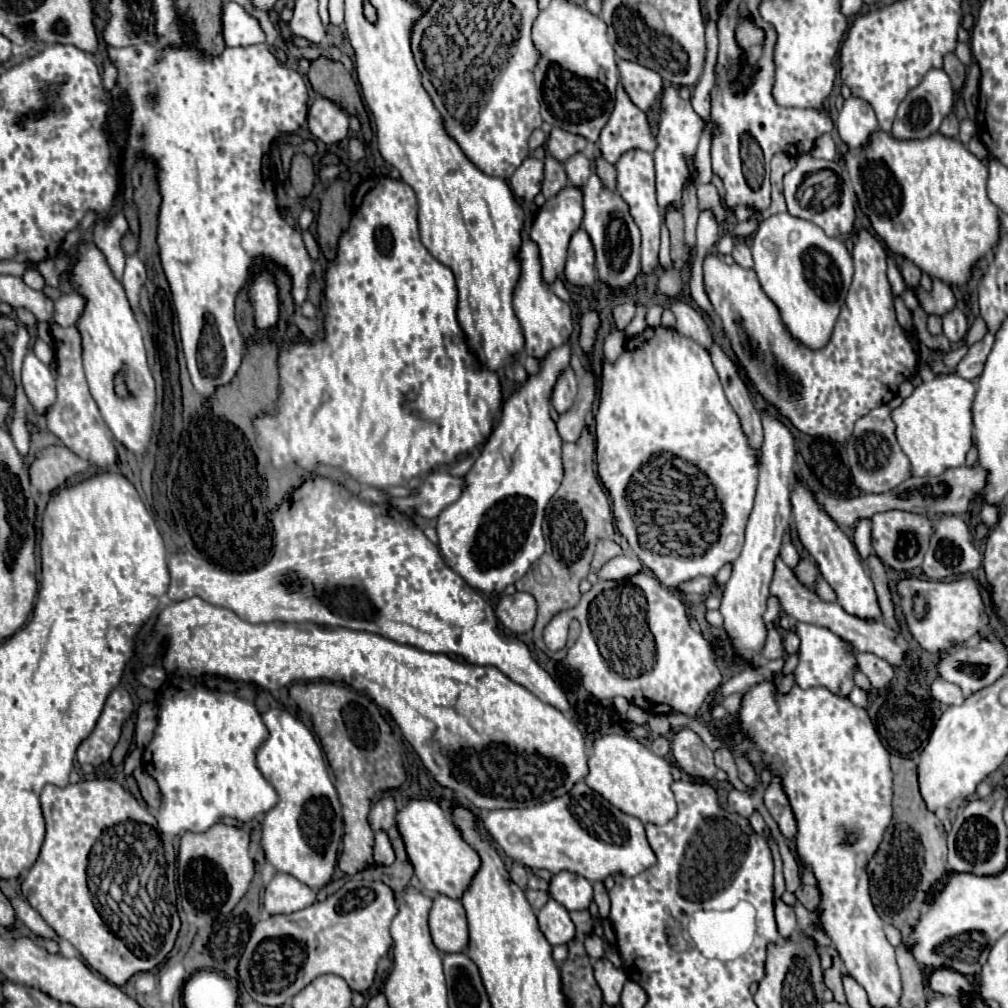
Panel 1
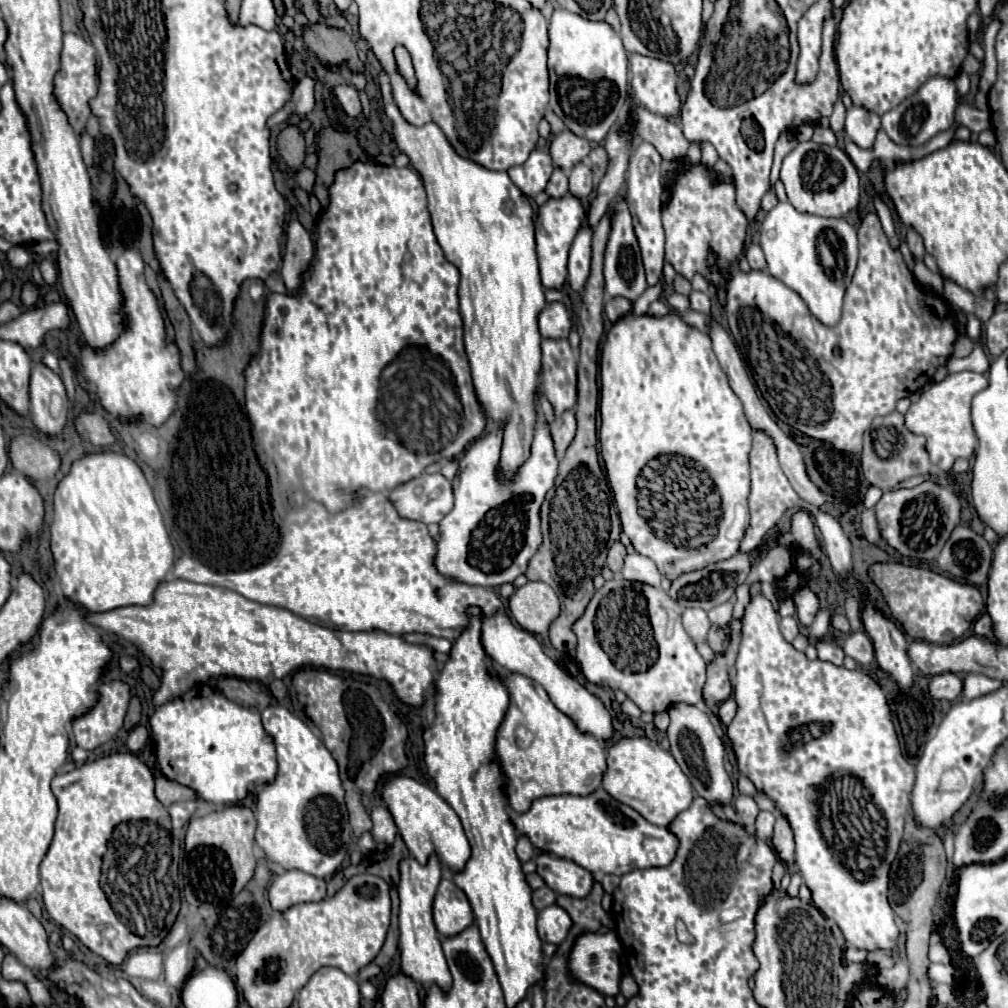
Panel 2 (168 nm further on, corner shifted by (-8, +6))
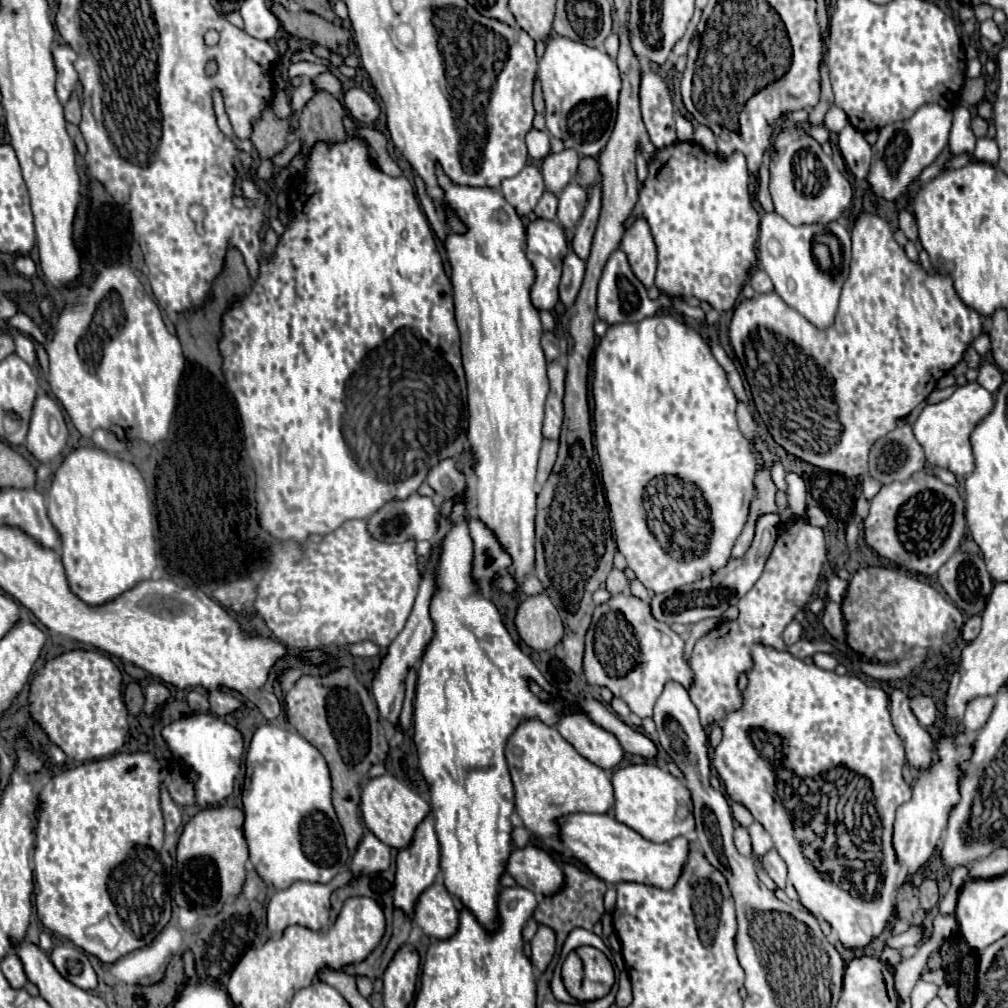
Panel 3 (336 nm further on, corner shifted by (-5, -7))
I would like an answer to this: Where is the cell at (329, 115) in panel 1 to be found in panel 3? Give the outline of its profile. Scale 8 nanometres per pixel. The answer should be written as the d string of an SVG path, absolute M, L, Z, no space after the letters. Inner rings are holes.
M361 88L347 90L343 106L347 108L347 112L353 120L357 120L359 124L365 124L365 126L371 126L379 116L377 102L369 94L365 94Z

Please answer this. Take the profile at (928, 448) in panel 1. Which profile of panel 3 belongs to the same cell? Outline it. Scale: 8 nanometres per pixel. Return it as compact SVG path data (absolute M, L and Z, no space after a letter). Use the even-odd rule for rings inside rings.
M969 382L965 386L957 386L955 392L937 404L927 404L919 418L913 424L913 434L917 442L923 446L925 458L931 466L945 468L955 476L967 476L973 472L973 452L969 444L969 434L975 424L987 416L993 408L993 396L977 382Z

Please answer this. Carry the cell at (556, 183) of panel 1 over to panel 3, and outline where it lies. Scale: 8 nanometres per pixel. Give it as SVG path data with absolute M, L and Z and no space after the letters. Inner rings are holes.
M549 190L543 192L537 208L535 208L535 214L539 218L547 218L547 220L557 220L557 196Z

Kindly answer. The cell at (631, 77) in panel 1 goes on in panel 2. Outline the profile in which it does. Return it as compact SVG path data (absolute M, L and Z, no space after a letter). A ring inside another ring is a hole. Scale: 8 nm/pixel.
M630 55L630 63L630 85L638 103L644 105L650 113L662 117L678 117L680 99L676 93L678 75L674 65L644 55Z

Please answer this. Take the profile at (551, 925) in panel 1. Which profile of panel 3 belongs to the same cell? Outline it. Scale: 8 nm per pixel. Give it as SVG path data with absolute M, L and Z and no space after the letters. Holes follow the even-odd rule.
M539 926L537 934L531 940L531 952L533 952L533 964L539 970L545 970L555 954L555 932L547 926Z

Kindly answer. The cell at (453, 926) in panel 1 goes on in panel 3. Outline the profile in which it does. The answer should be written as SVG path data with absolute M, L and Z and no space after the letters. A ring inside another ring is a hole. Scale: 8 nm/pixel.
M433 884L419 896L413 920L429 938L447 940L459 928L459 910L447 888Z

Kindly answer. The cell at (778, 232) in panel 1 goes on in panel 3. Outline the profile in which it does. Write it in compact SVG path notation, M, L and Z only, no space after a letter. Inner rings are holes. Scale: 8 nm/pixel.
M777 212L765 214L761 218L761 234L759 234L761 268L769 274L771 282L775 286L775 292L783 298L783 302L787 302L791 308L801 312L819 330L829 328L835 320L841 286L849 276L849 262L851 262L851 236L839 222L831 222L825 226L821 226L821 224L793 226ZM819 234L833 234L841 244L843 262L839 268L839 276L827 274L817 266L817 260L813 256L813 242Z

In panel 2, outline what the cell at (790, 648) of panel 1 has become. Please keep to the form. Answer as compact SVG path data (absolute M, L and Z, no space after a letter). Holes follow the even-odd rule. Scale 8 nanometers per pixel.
M802 587L802 589L794 595L794 603L796 603L798 621L800 621L804 627L810 627L810 623L814 621L814 615L816 615L818 609L820 609L818 595L816 595L810 587Z

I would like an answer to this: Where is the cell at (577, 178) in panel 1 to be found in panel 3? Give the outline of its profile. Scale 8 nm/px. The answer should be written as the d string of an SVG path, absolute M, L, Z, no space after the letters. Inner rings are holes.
M567 184L567 188L559 194L559 212L557 212L557 218L559 218L559 224L565 228L565 230L573 230L575 224L579 222L581 214L583 214L583 208L585 208L585 202L587 202L587 192L577 186L577 184Z

